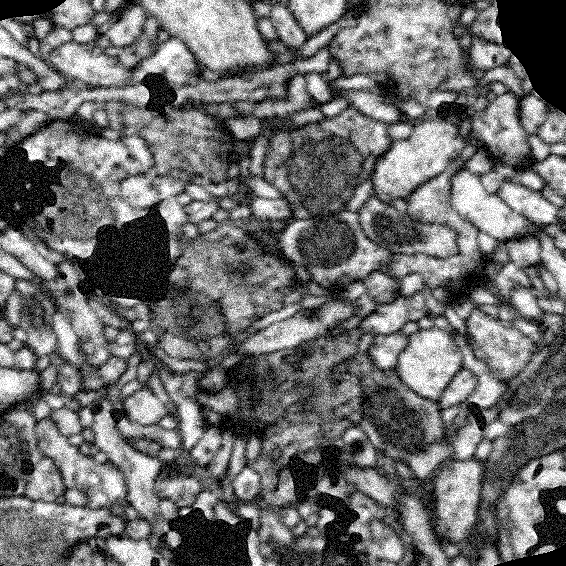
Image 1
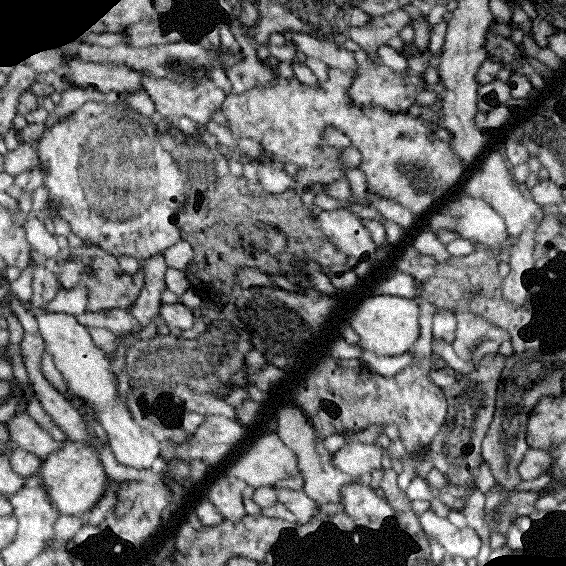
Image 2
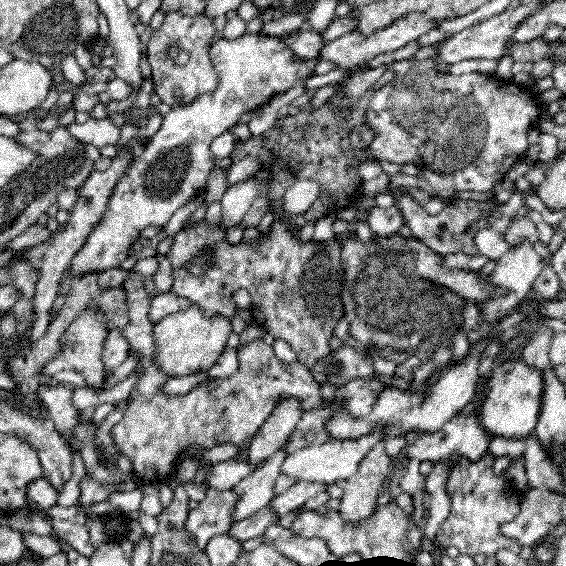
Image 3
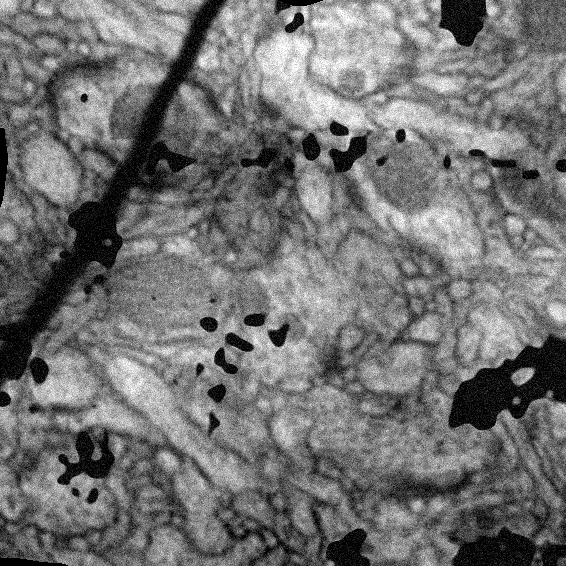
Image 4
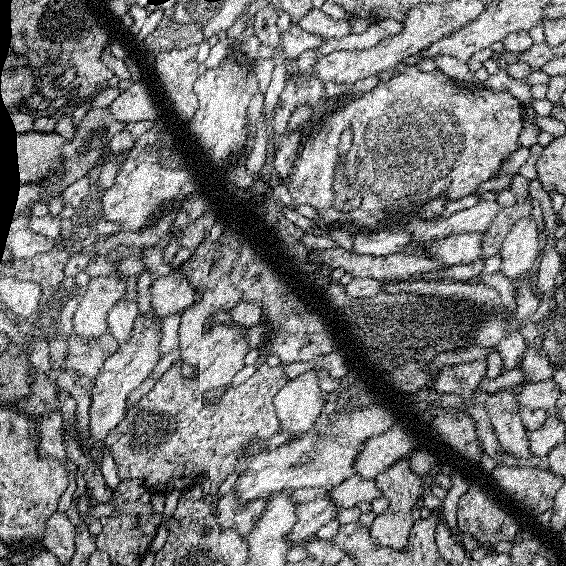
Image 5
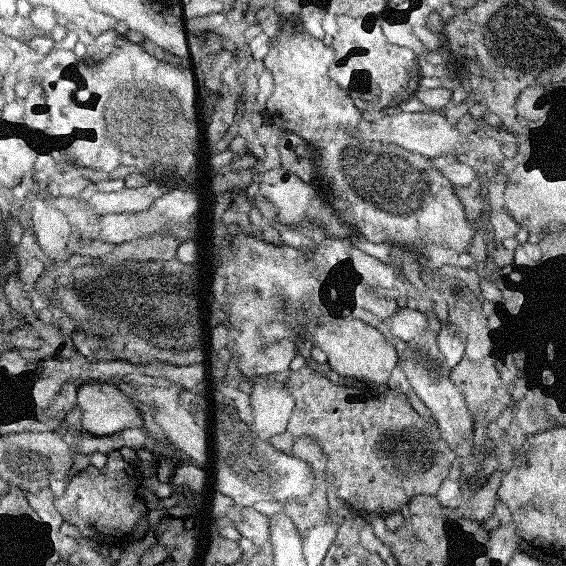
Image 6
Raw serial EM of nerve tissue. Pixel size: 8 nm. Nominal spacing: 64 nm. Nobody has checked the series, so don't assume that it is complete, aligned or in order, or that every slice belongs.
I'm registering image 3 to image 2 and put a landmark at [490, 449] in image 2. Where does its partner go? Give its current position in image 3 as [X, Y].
[77, 473]

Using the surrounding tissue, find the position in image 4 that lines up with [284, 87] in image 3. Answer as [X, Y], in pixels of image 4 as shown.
[256, 94]

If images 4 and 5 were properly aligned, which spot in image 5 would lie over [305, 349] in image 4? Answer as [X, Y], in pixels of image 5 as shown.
[290, 327]

